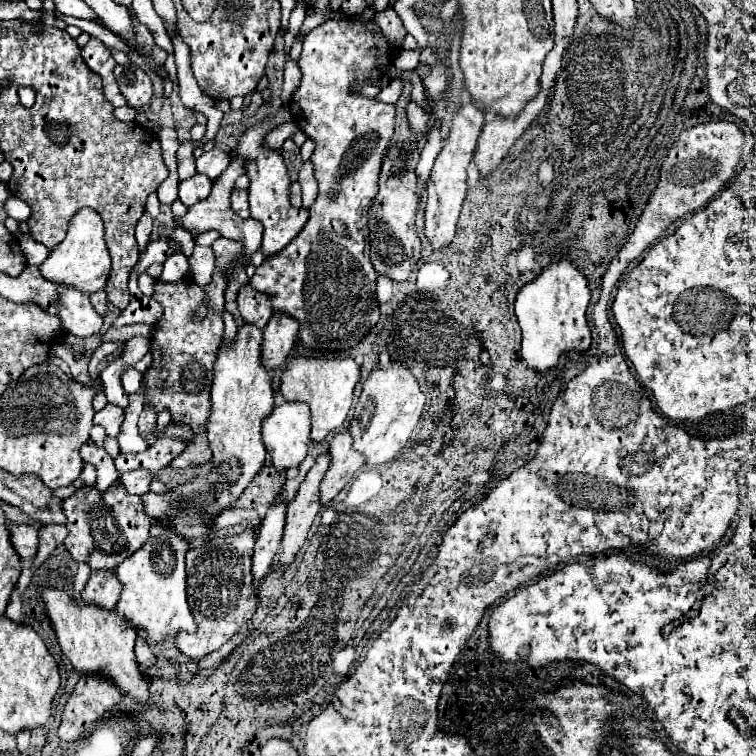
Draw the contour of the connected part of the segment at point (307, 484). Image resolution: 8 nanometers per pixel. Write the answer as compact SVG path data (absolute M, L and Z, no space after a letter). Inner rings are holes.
M322 454L316 458L316 464L308 470L304 482L300 484L294 500L288 504L286 514L286 528L282 538L282 550L280 550L280 564L290 564L296 556L296 552L302 548L306 534L312 526L314 516L320 512L320 482L324 474L328 472L328 466L332 462L330 454Z

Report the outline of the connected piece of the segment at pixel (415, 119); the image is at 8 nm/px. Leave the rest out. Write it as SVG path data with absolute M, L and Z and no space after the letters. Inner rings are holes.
M414 102L408 104L408 120L410 120L410 126L414 128L414 132L426 134L426 132L432 128L430 116L428 116L424 110L420 110Z

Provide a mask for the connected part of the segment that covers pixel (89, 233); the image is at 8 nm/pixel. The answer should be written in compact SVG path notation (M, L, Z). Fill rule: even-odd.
M80 208L72 216L66 238L50 252L50 256L40 266L40 272L46 280L74 286L74 288L82 290L84 294L102 290L106 286L110 270L112 270L112 262L110 262L110 254L108 254L108 248L104 242L102 218L92 208Z

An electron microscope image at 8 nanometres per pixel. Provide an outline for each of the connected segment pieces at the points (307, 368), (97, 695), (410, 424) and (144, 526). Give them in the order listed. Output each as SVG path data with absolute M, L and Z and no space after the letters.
M294 356L286 362L280 390L286 402L306 402L312 410L312 440L322 442L332 430L338 430L352 406L352 392L360 380L360 366L352 358Z
M100 674L80 678L62 712L62 722L58 728L60 742L74 742L82 738L88 728L120 700L120 690L116 690L116 686L112 686L106 678L100 678Z
M390 360L388 364L376 364L362 386L362 394L354 408L354 420L350 422L354 448L366 456L366 462L370 466L386 464L406 444L412 430L416 428L418 418L418 384L414 384L414 374L410 372L410 368L398 360Z
M82 484L76 494L62 500L62 510L68 528L64 546L76 562L88 562L92 570L114 570L148 540L150 518L144 514L144 502L140 496L128 494L122 484L112 484L108 490Z

